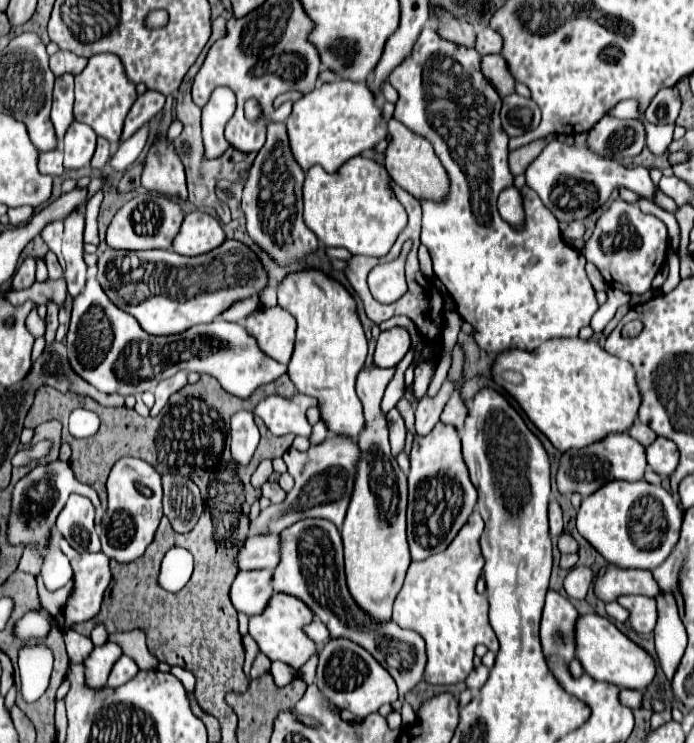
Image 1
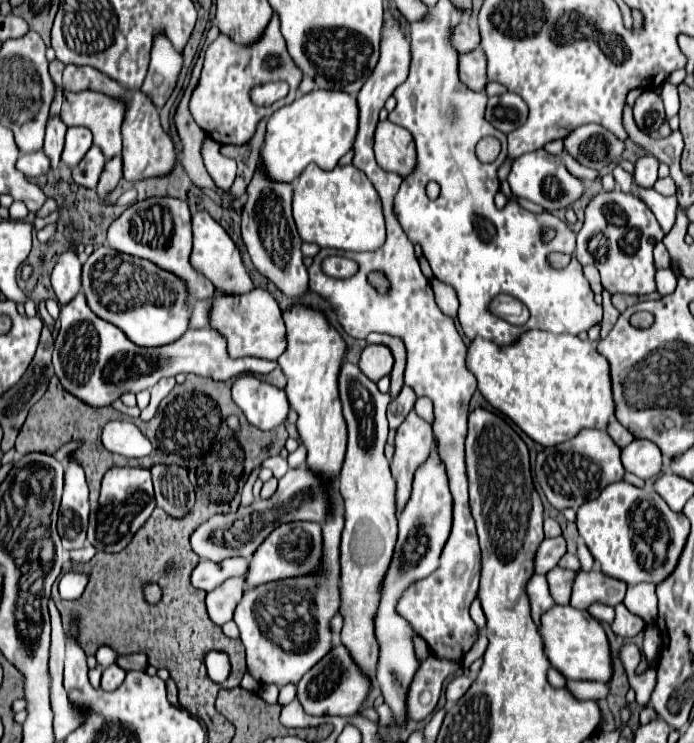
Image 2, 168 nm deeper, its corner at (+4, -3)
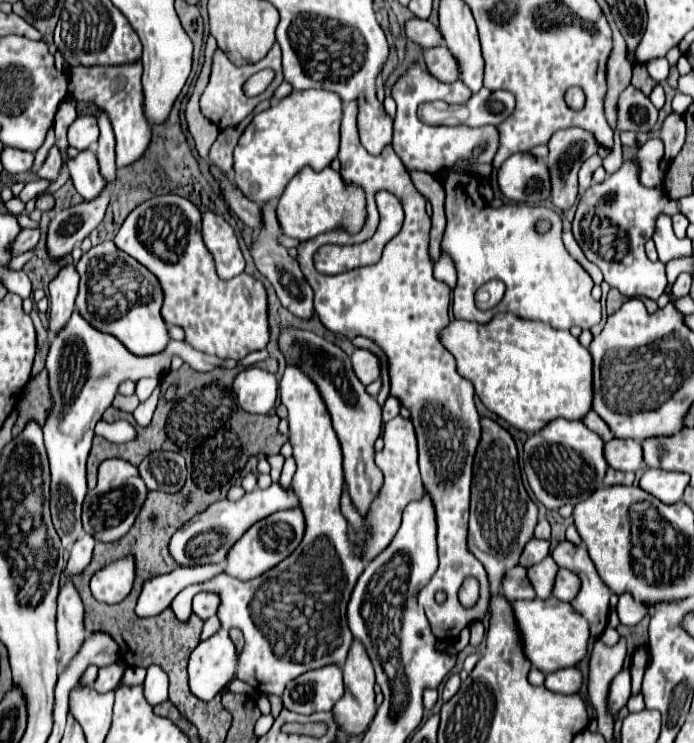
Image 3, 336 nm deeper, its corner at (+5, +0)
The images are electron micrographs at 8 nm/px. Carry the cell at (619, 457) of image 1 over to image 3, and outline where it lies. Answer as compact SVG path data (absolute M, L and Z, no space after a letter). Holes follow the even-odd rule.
M553 419L541 431L529 435L523 445L523 463L527 473L527 483L547 509L559 509L567 503L575 505L601 487L607 471L607 461L603 457L603 441L593 431L589 431L581 421Z

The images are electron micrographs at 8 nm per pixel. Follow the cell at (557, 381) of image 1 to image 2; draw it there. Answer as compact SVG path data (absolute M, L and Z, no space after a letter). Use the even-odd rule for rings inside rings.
M530 330L526 334L522 334L520 342L518 344L512 344L512 346L502 346L498 348L494 342L486 342L482 338L476 338L470 348L468 348L468 368L470 372L476 376L478 380L478 390L482 392L482 396L494 406L498 408L500 412L504 412L508 418L512 418L514 424L518 424L518 428L522 428L522 432L526 432L534 442L542 444L542 446L556 446L556 444L562 444L562 442L568 442L570 438L574 438L580 430L584 428L596 428L596 430L606 430L610 418L614 418L614 396L612 396L612 386L610 386L610 366L606 362L604 356L598 354L596 346L588 340L580 340L578 336L572 336L572 334L550 334L550 332L542 332L542 330Z

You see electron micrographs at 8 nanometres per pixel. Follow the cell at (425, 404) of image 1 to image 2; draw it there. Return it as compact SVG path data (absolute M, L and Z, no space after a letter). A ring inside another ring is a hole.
M412 410L396 432L396 452L394 452L394 460L390 462L392 476L396 478L398 484L396 490L398 510L402 510L404 504L408 502L414 470L430 454L432 442L434 442L432 426Z

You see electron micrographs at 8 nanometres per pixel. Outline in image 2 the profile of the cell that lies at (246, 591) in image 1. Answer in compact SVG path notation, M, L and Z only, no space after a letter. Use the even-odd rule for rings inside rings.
M244 576L230 578L230 580L222 582L218 588L210 590L206 594L206 608L208 608L210 620L214 624L218 624L218 626L222 626L224 622L232 620L234 610L236 610L238 602L242 600L244 592L246 592Z

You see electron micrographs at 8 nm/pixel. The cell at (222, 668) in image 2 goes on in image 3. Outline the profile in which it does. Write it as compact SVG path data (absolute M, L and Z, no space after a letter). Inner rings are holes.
M287 365L283 379L281 379L281 403L289 411L289 433L291 433L291 447L293 457L297 461L297 473L291 481L291 489L299 499L301 511L305 515L305 535L299 543L299 547L281 563L277 563L273 569L265 571L263 575L239 581L235 577L229 577L225 573L215 575L213 579L197 585L189 585L184 588L172 601L171 608L180 621L187 621L192 614L192 599L199 591L211 591L219 595L221 603L217 609L217 617L221 621L219 631L209 637L207 641L199 643L187 665L189 673L189 691L201 699L211 701L229 681L239 679L249 683L259 693L275 693L281 695L285 685L299 677L301 673L309 669L319 669L325 665L343 665L347 659L347 651L353 643L353 635L347 625L347 603L351 597L351 591L363 571L363 561L355 555L355 545L349 539L349 523L343 517L339 509L341 499L341 487L343 487L343 467L341 467L341 445L339 439L331 427L331 417L327 413L327 407L315 387L315 383L295 365ZM239 627L245 637L245 645L241 653L235 649L229 629Z

